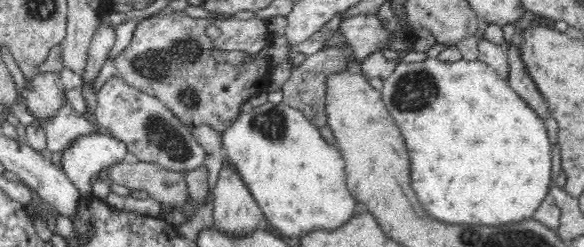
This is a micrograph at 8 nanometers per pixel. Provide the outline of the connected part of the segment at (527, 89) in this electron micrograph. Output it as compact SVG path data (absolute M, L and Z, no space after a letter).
M511 43L511 45L506 46L506 49L509 64L507 79L509 87L543 119L546 125L548 142L551 144L551 148L554 148L556 146L556 127L558 125L555 118L552 117L551 111L548 110L548 103L544 101L539 90L536 89L534 81L526 73L526 67L523 66L522 59L519 58L516 45Z

